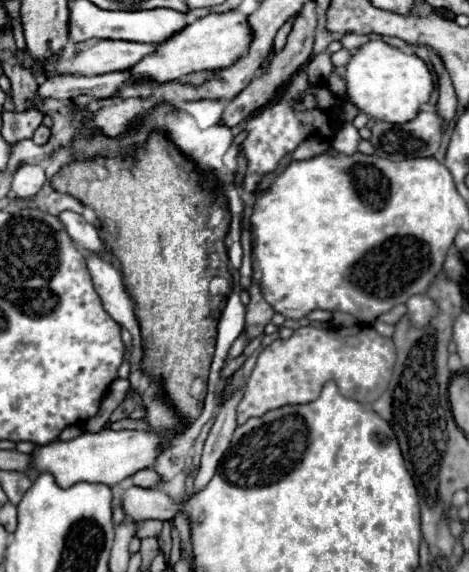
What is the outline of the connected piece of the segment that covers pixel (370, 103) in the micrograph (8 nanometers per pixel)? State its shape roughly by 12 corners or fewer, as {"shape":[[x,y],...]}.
{"shape":[[383,40],[353,52],[343,80],[361,112],[411,120],[433,92],[419,56]]}

